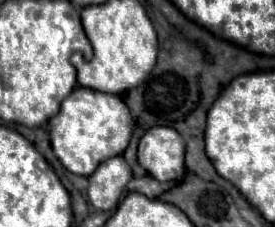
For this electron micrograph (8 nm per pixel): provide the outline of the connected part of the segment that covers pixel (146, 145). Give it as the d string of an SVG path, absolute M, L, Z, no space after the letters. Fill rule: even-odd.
M151 127L139 141L139 165L157 181L179 181L185 175L185 143L173 127Z

